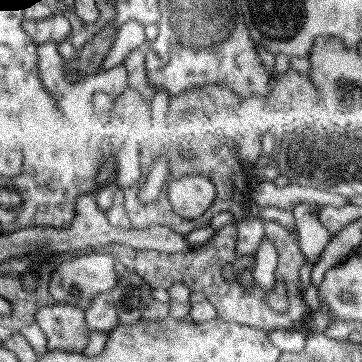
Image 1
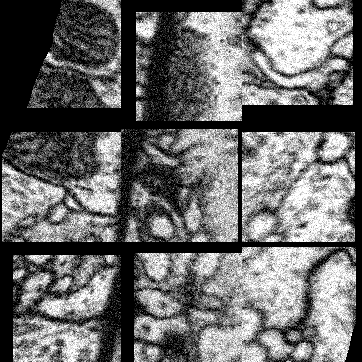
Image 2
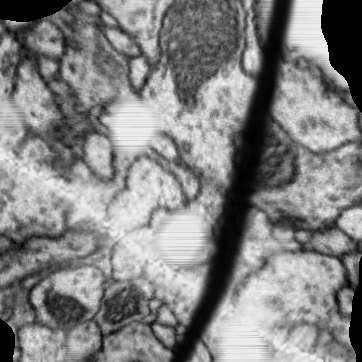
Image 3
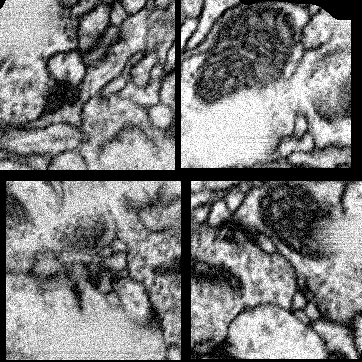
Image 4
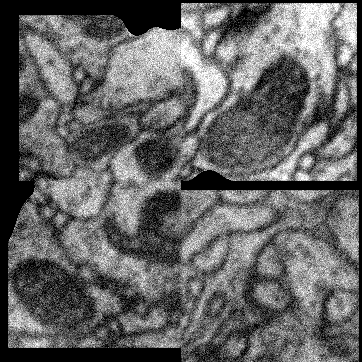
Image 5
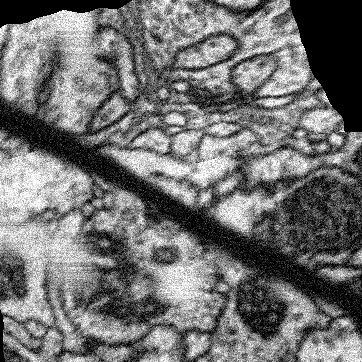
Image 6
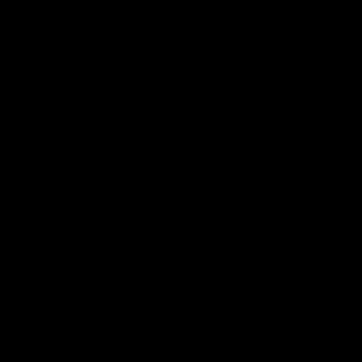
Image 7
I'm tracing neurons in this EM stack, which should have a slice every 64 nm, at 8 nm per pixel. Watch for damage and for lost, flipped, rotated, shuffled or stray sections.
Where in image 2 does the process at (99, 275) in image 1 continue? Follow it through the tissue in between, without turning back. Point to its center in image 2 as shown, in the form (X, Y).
(228, 357)

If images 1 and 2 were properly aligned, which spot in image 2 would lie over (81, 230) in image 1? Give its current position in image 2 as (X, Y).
(169, 343)

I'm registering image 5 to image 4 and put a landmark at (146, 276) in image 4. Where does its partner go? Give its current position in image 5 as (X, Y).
(45, 106)

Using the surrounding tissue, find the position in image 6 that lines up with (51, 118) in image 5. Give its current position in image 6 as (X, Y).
(100, 211)

